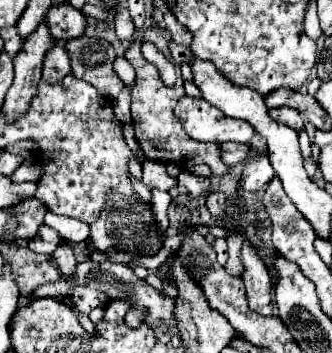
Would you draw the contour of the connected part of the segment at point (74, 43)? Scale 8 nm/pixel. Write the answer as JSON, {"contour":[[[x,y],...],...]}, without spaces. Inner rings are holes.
{"contour":[[[77,38],[67,42],[67,52],[71,56],[71,66],[75,78],[81,78],[95,86],[107,98],[117,98],[123,82],[113,70],[115,50],[107,40],[101,38]]]}

